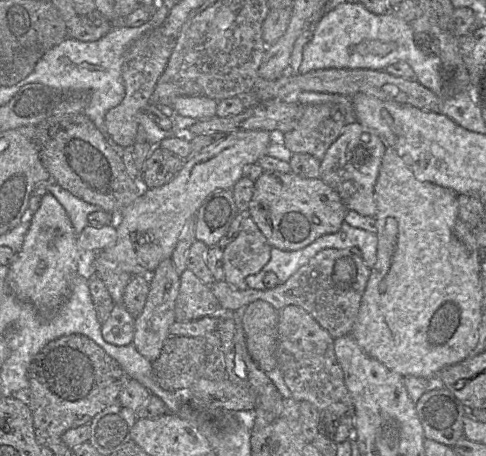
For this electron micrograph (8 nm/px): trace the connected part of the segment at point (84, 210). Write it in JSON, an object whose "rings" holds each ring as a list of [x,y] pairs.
{"rings":[[[55,182],[47,187],[47,192],[51,193],[65,209],[76,235],[88,226],[87,217],[90,213],[101,210],[98,206],[89,204],[63,189]]]}

